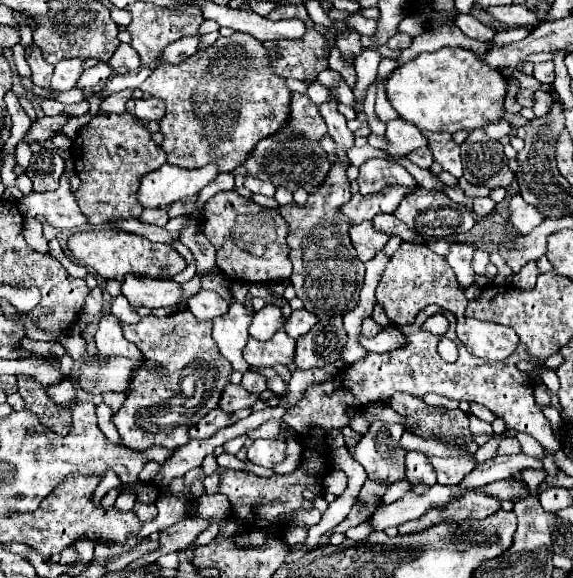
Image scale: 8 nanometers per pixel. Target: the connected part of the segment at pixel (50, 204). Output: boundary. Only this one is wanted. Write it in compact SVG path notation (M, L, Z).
M66 175L60 181L58 191L54 193L30 193L16 201L18 209L26 217L46 217L46 221L56 229L72 229L86 225L86 217L82 217L75 196L70 191Z

